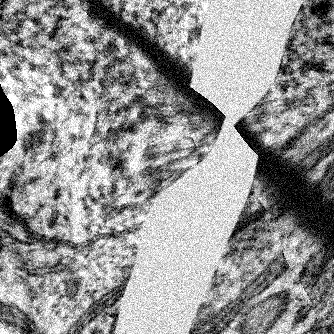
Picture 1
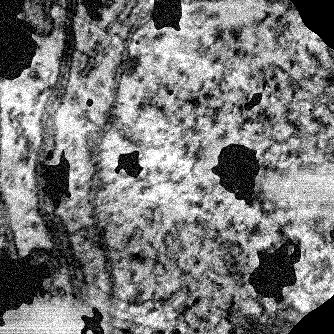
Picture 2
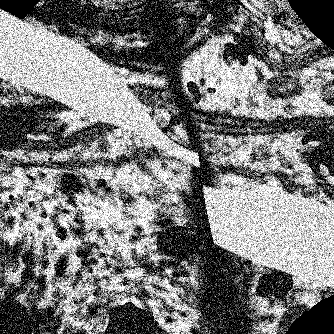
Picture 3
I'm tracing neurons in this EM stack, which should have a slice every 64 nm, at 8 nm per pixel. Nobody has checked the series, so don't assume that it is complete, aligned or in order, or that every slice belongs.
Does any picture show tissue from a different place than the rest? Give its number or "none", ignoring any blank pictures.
none

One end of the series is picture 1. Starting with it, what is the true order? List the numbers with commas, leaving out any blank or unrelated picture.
1, 2, 3

